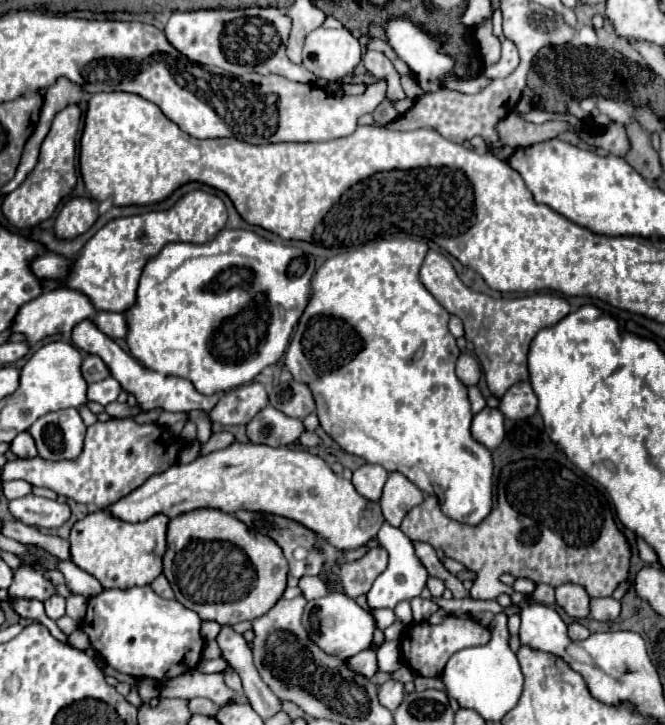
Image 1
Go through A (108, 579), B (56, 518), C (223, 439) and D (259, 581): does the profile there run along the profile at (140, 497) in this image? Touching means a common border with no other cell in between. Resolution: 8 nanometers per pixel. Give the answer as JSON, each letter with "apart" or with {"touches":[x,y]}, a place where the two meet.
{"A":{"touches":[138,521]},"B":"apart","C":{"touches":[219,450]},"D":{"touches":[203,508]}}

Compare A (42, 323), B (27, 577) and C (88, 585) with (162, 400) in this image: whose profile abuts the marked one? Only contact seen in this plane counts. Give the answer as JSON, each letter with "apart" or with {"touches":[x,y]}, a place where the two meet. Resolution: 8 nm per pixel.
{"A":{"touches":[78,322]},"B":"apart","C":"apart"}

